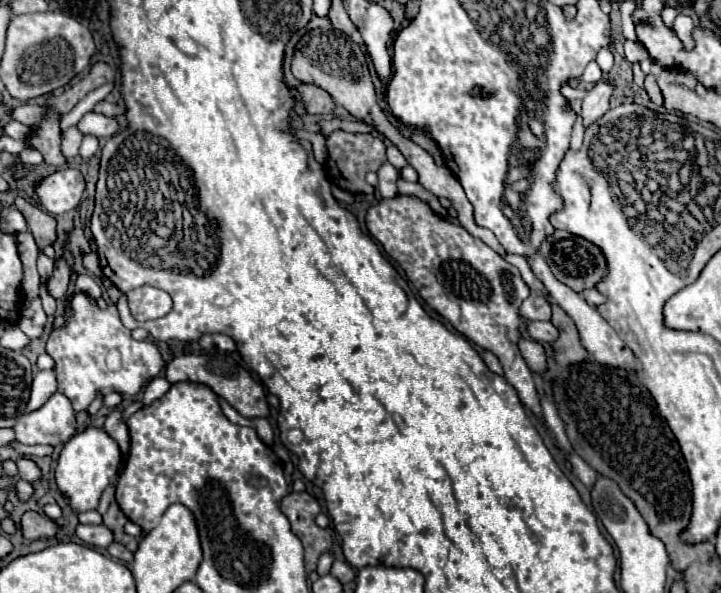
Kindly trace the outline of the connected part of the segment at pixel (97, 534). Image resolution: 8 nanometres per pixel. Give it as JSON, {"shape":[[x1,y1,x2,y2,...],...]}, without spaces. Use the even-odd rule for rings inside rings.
{"shape":[[78,525,78,537,94,547,106,549,112,543,112,531,106,525]]}

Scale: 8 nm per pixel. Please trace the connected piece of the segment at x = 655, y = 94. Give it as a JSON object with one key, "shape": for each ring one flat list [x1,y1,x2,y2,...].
{"shape":[[652,75,646,77,646,81,644,81,644,89,646,89,646,93,648,93,648,97,650,97,652,103,662,105,662,93,660,93,660,89,658,89,658,85,656,85,656,79,654,79]]}

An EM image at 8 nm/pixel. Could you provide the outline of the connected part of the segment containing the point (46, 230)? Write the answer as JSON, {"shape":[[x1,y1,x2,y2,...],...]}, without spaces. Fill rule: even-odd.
{"shape":[[16,197,14,205,20,209,20,213,26,217,28,221,28,229,36,239,36,245,40,247,40,251,48,245,52,245,56,241,56,219,50,213,40,211,38,207,30,205,28,201,24,201,22,197]]}

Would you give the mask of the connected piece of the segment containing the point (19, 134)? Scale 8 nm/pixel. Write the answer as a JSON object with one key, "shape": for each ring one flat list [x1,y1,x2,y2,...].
{"shape":[[10,121,6,125,6,135,12,137,12,139,24,139,26,133,30,133,30,127,26,127,26,125,18,123,18,121]]}

